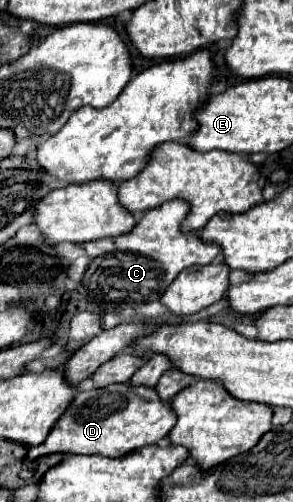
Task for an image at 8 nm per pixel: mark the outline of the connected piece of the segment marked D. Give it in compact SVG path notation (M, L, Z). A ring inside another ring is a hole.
M118 383L118 385L108 385L102 389L80 389L72 403L68 405L68 409L62 413L62 417L54 423L54 427L50 429L48 437L44 443L40 443L36 449L30 451L30 455L36 451L36 455L32 455L32 459L42 457L42 455L50 455L50 453L74 453L74 455L104 455L104 457L124 457L126 453L132 453L140 447L146 445L156 445L160 439L164 439L170 429L176 425L176 415L172 413L170 405L164 403L158 395L156 389L152 387L138 387L138 389L130 389L128 383Z

